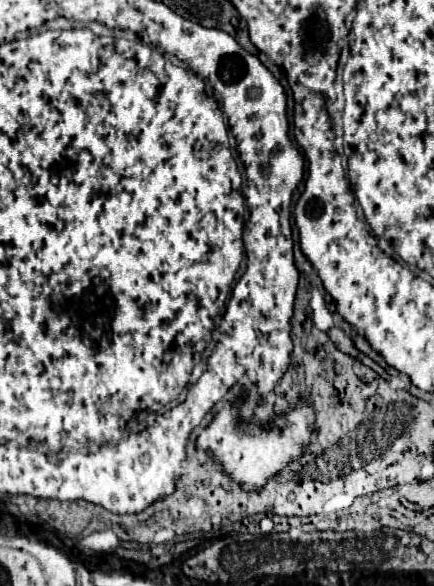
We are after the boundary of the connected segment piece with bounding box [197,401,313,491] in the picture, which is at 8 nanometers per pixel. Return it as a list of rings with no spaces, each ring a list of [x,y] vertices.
[[[301,401],[295,411],[291,411],[285,417],[277,417],[275,427],[271,431],[263,431],[253,425],[249,425],[249,427],[237,425],[235,423],[237,409],[239,409],[237,405],[223,407],[217,413],[217,417],[213,419],[213,423],[207,429],[203,429],[203,433],[197,437],[197,447],[211,449],[215,459],[221,463],[223,471],[231,479],[239,481],[241,485],[245,485],[245,489],[251,491],[251,489],[259,489],[261,485],[265,485],[265,481],[269,477],[273,477],[277,471],[281,471],[285,467],[285,463],[297,459],[305,451],[305,447],[311,439],[313,413]]]

